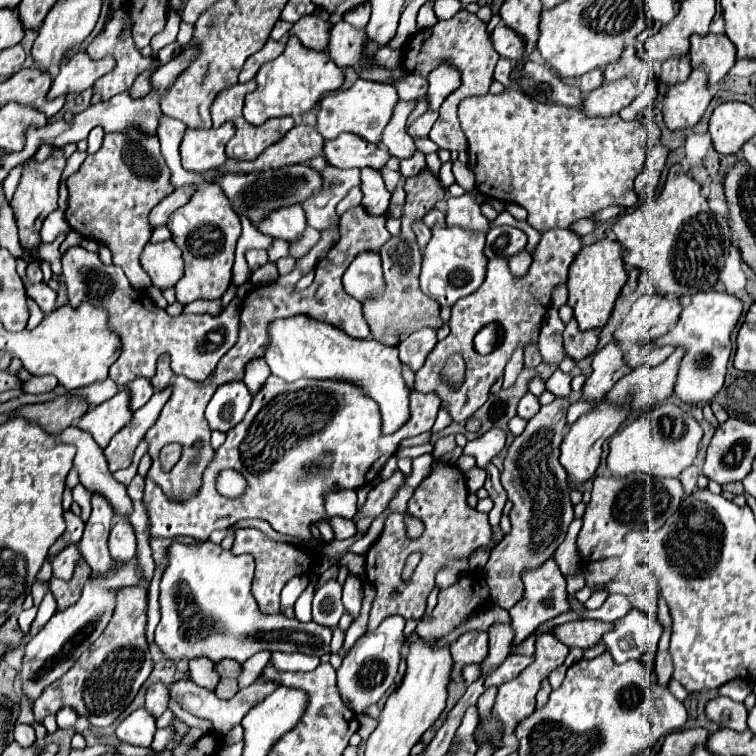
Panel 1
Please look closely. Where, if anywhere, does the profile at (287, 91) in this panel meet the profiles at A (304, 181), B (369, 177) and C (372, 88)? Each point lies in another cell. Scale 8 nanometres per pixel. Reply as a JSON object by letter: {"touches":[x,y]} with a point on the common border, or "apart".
{"A":"apart","B":"apart","C":{"touches":[329,92]}}

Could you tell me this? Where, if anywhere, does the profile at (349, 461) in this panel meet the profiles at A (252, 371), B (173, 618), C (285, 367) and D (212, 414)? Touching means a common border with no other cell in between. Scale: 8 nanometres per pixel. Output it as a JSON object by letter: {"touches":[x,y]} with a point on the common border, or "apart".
{"A":{"touches":[262,383]},"B":{"touches":[201,539]},"C":{"touches":[363,392]},"D":{"touches":[243,417]}}

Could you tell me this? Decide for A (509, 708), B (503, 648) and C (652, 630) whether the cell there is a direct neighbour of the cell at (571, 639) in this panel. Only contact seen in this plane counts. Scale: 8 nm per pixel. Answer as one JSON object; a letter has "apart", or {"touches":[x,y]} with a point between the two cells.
{"A":{"touches":[559,639]},"B":"apart","C":{"touches":[607,631]}}

